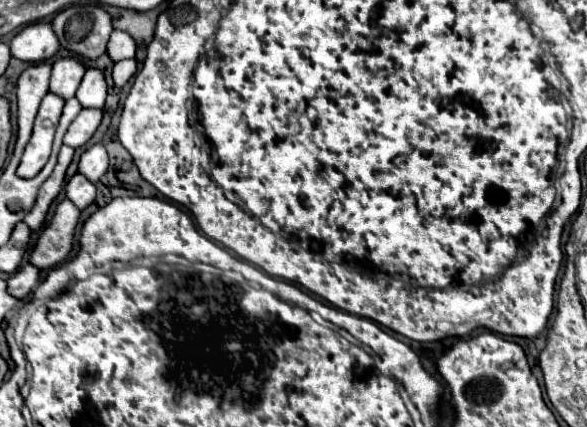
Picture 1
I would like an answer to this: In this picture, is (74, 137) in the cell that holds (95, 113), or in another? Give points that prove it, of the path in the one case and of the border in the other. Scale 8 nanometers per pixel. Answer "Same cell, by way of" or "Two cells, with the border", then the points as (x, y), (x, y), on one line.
Same cell, by way of (86, 126)

